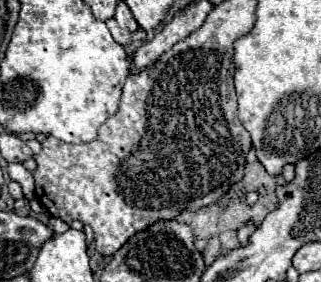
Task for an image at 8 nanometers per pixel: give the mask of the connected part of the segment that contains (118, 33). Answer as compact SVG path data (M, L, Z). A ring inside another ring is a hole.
M108 19L108 21L106 21L106 25L108 25L108 29L110 29L110 33L112 33L114 41L118 41L120 45L128 45L128 43L132 41L132 39L130 39L130 31L128 31L128 29L118 27L118 23L116 23L114 19Z

